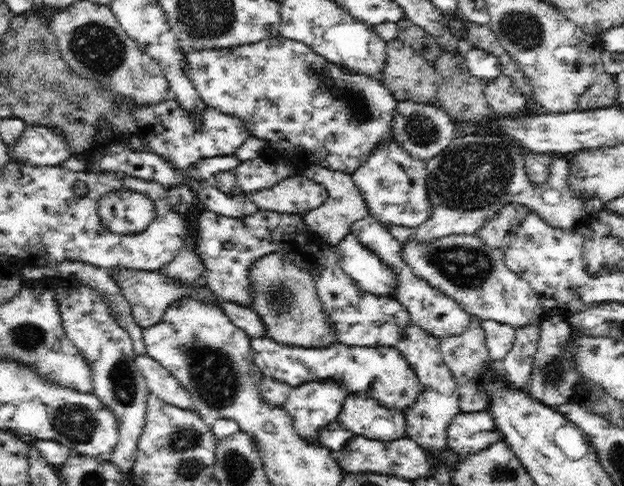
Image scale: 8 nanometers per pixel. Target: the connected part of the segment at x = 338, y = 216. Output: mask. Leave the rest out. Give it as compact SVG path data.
M306 163L298 167L297 173L323 185L328 192L326 201L320 207L303 214L303 220L307 222L311 232L315 233L318 238L324 239L324 242L338 243L342 241L353 223L369 216L368 206L364 203L364 196L356 187L350 174Z

